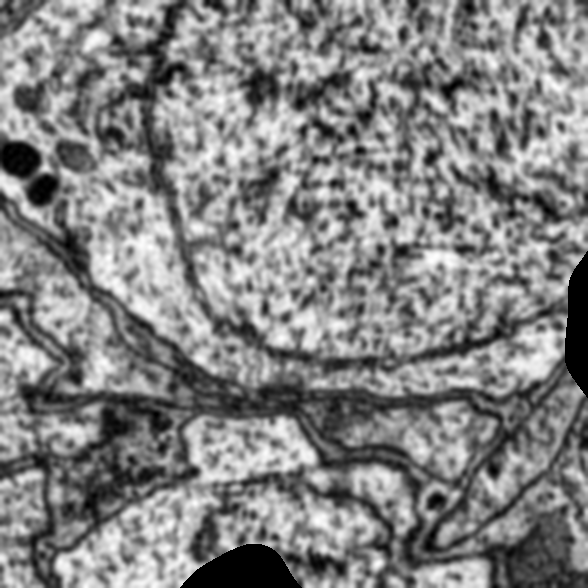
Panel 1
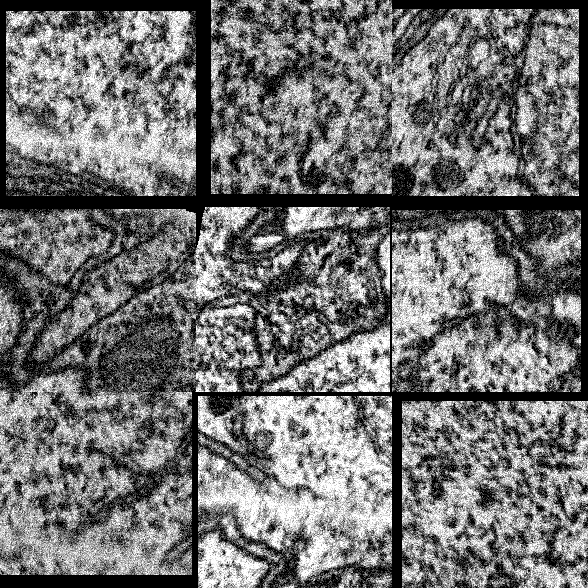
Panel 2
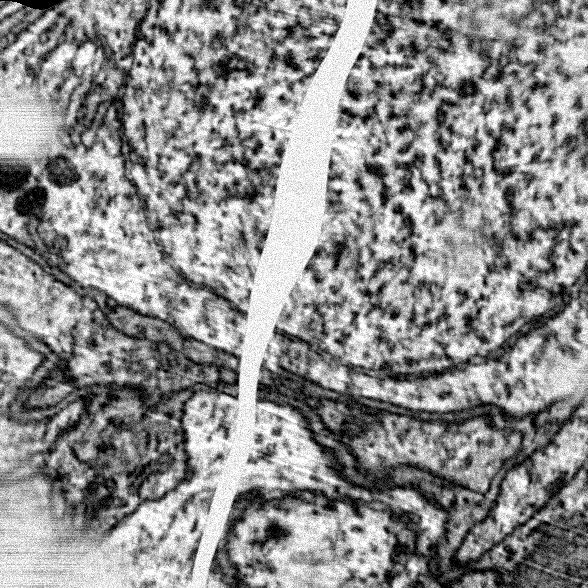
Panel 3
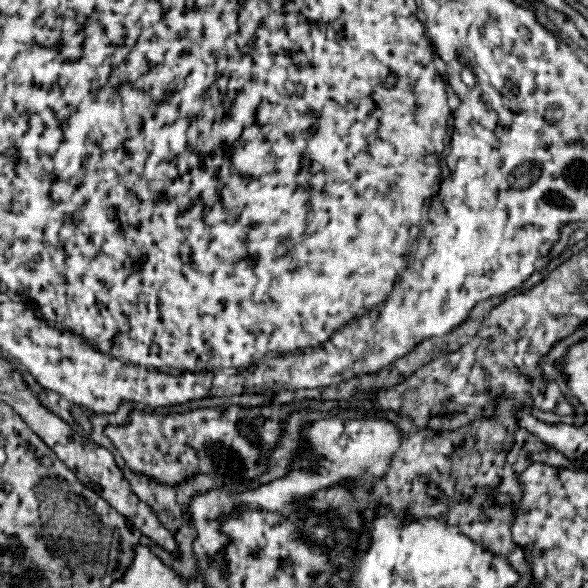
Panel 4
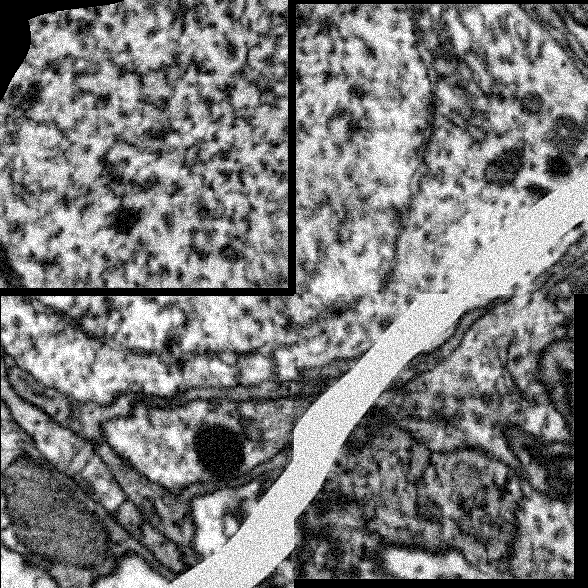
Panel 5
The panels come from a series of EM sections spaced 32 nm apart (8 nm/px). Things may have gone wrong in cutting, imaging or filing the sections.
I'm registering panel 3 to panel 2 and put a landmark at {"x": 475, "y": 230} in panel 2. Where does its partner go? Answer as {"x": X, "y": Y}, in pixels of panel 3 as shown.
{"x": 292, "y": 415}

